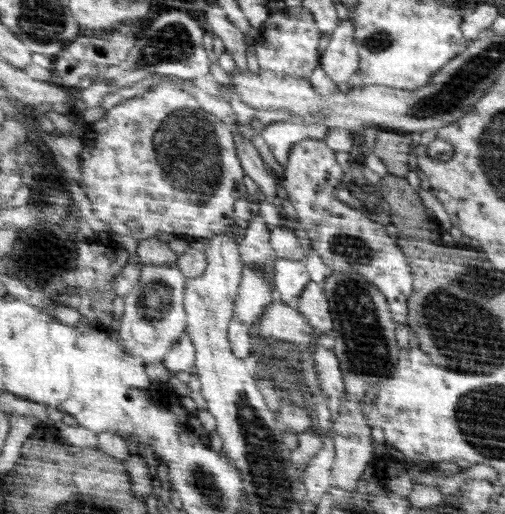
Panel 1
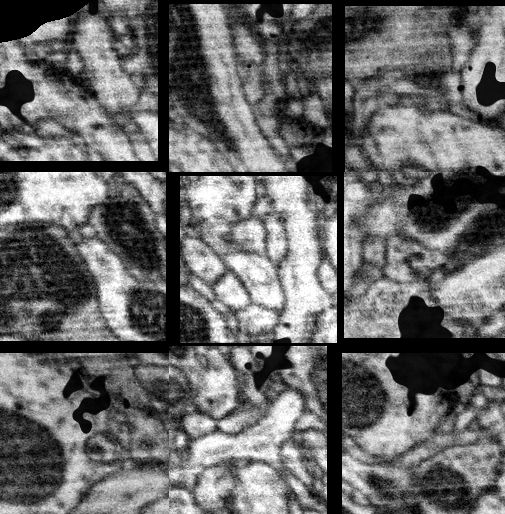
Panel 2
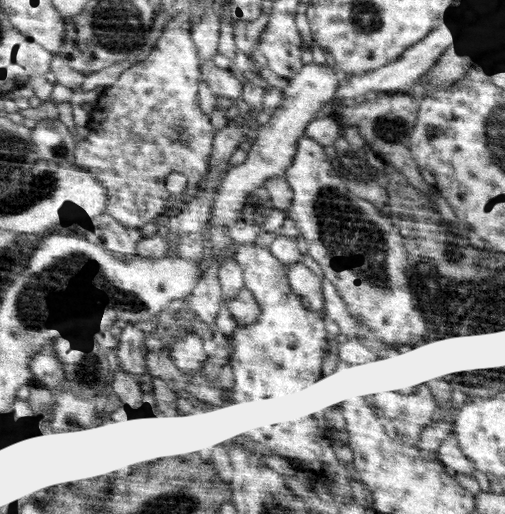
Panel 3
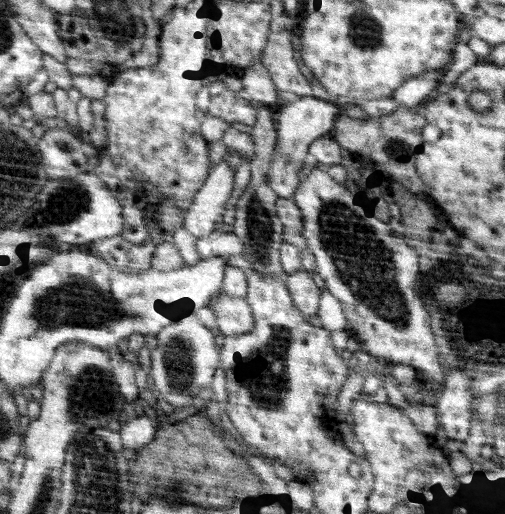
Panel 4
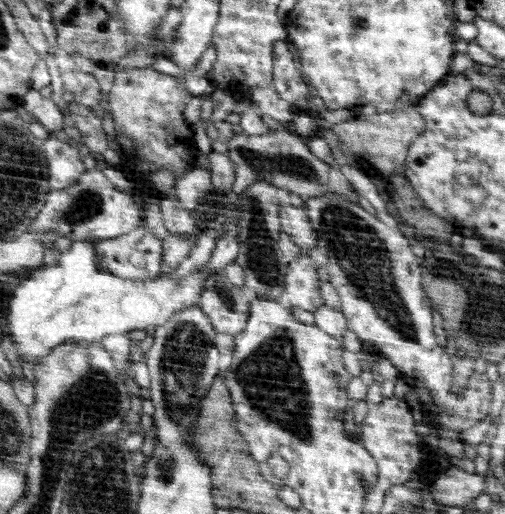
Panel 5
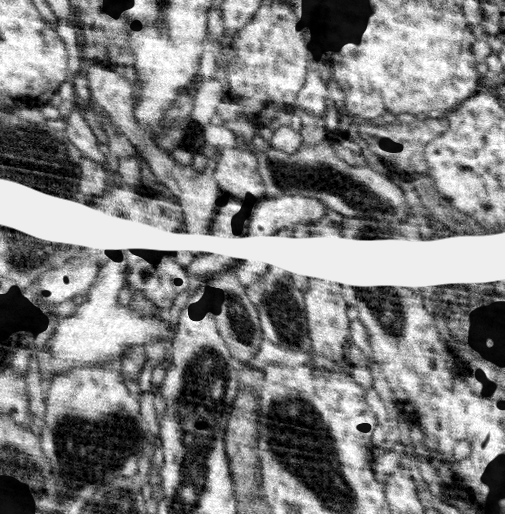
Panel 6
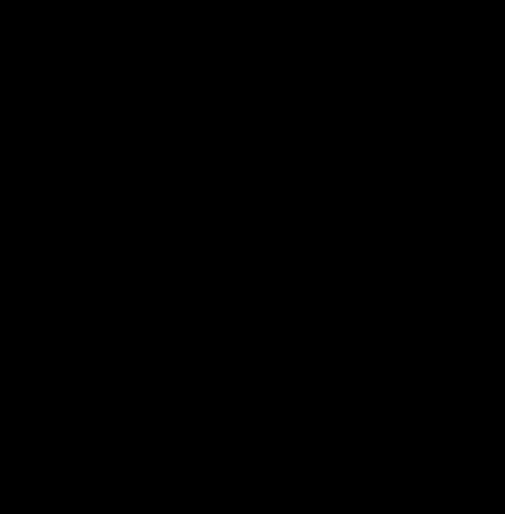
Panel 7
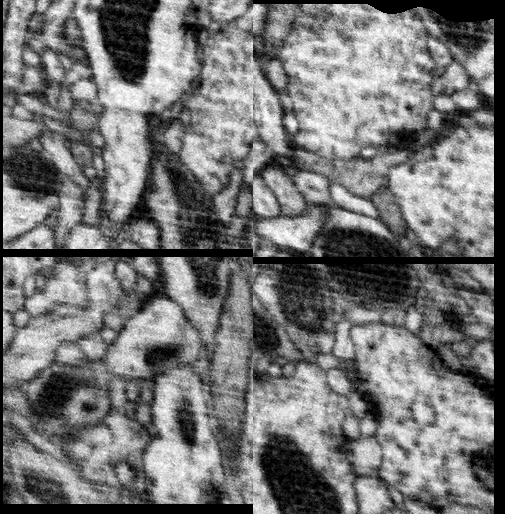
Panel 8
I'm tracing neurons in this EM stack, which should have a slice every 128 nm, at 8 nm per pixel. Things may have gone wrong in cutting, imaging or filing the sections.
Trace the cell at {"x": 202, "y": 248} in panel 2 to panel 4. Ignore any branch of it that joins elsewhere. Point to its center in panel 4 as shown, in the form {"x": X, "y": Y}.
{"x": 307, "y": 297}

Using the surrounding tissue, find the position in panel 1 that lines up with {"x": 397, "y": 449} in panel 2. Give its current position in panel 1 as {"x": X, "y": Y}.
{"x": 158, "y": 85}

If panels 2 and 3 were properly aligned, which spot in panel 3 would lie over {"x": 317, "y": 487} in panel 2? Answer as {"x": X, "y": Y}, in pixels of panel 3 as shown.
{"x": 227, "y": 41}

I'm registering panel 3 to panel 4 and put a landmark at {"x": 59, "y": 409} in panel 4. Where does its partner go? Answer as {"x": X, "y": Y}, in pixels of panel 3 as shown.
{"x": 54, "y": 392}

